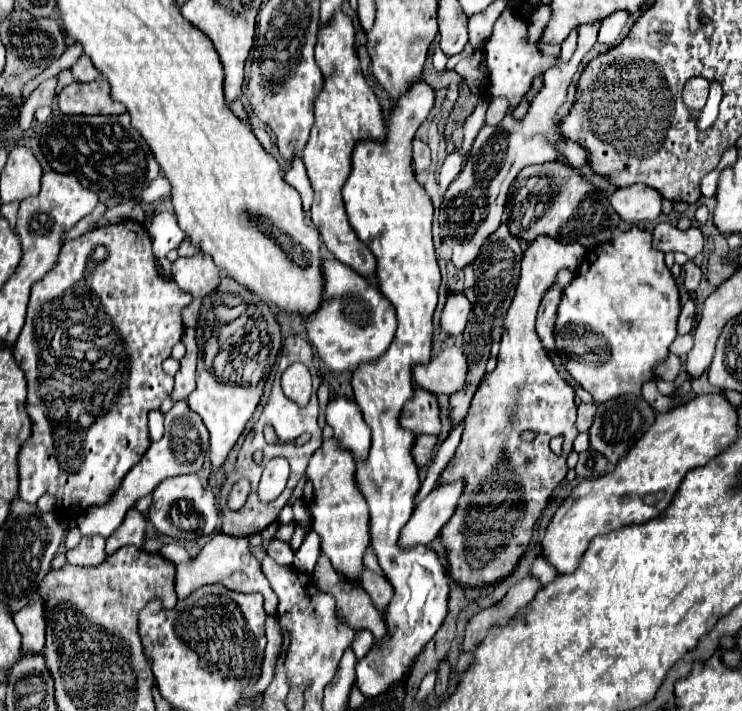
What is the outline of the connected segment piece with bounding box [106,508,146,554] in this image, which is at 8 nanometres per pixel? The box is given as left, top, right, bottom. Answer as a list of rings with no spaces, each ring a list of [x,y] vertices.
[[[130,508],[122,522],[122,528],[118,528],[114,536],[106,538],[106,554],[112,554],[118,548],[128,546],[128,544],[134,544],[140,548],[144,544],[144,530],[146,530],[144,516],[136,508]]]

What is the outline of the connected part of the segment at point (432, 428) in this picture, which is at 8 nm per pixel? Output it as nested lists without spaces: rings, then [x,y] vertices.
[[[414,384],[414,396],[404,404],[400,412],[400,426],[414,434],[438,434],[440,432],[440,408],[436,396]]]

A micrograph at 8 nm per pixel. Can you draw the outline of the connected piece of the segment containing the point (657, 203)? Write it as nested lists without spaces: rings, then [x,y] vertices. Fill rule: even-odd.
[[[646,184],[618,188],[610,196],[610,204],[624,222],[632,222],[632,224],[640,220],[654,220],[662,212],[660,192]]]

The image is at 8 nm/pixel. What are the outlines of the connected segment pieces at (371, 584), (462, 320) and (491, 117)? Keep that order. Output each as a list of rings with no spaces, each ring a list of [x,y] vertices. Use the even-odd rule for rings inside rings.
[[[366,568],[362,570],[362,576],[360,576],[358,580],[360,580],[362,588],[370,594],[374,606],[376,606],[380,612],[384,612],[386,606],[388,606],[388,602],[390,602],[390,598],[392,598],[392,594],[394,594],[390,582],[388,582],[382,574],[376,574],[376,572],[366,570]]]
[[[450,294],[440,316],[440,328],[450,336],[462,334],[470,310],[472,306],[464,294]]]
[[[498,98],[498,100],[494,100],[494,104],[488,106],[484,124],[486,124],[486,126],[494,126],[494,124],[498,124],[506,114],[508,114],[508,100]]]

